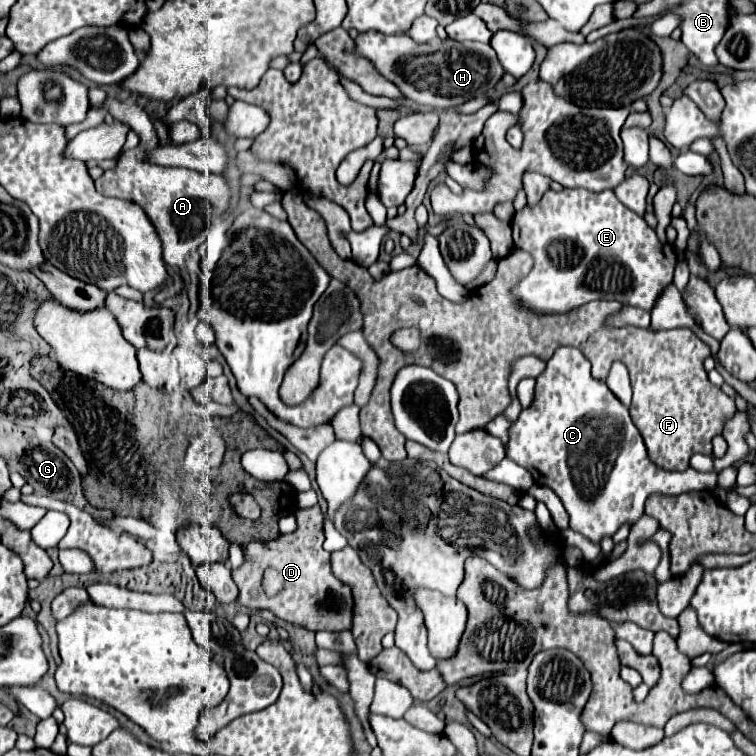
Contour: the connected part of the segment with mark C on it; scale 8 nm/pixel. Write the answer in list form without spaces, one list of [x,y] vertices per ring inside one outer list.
[[[573,347],[557,349],[555,355],[547,361],[547,369],[537,377],[533,405],[521,411],[509,435],[511,439],[507,457],[525,467],[537,485],[553,489],[569,513],[571,529],[597,545],[603,537],[613,537],[621,525],[633,525],[637,519],[641,519],[645,501],[651,493],[681,495],[687,491],[713,489],[717,483],[715,473],[699,473],[695,469],[687,469],[685,473],[671,473],[655,467],[647,457],[645,443],[639,429],[631,421],[627,407],[611,393],[605,381],[591,377],[591,363],[581,351]]]

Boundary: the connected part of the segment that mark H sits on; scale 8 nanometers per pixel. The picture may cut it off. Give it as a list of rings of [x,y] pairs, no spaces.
[[[365,31],[355,39],[353,53],[369,59],[385,79],[395,83],[403,95],[407,95],[407,99],[433,109],[451,109],[475,99],[495,87],[503,75],[503,67],[499,67],[495,51],[485,43],[459,43],[437,37],[431,43],[419,45],[409,35]]]

